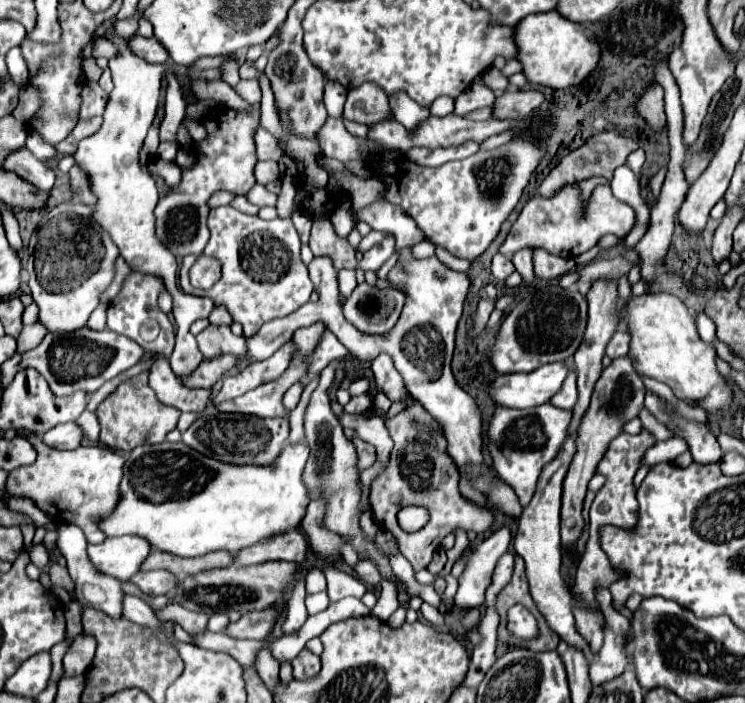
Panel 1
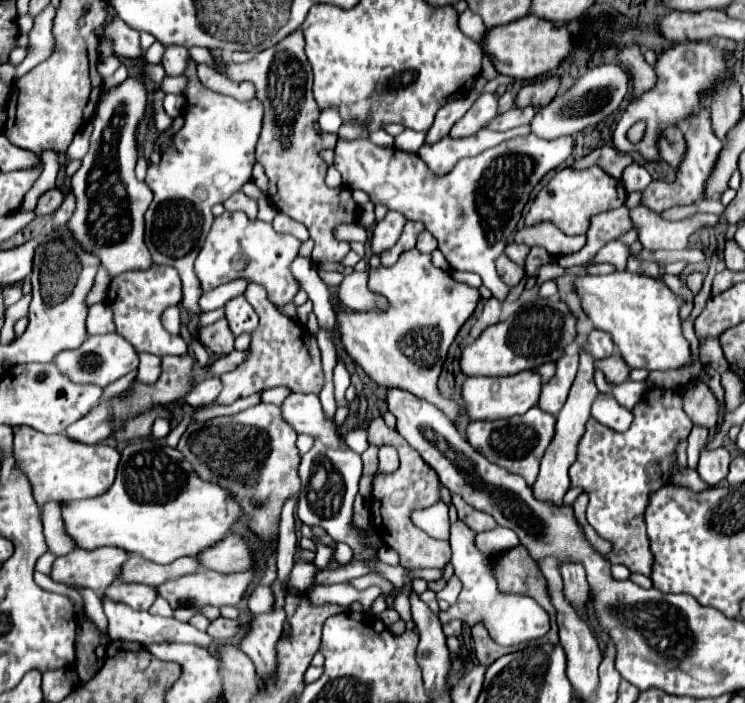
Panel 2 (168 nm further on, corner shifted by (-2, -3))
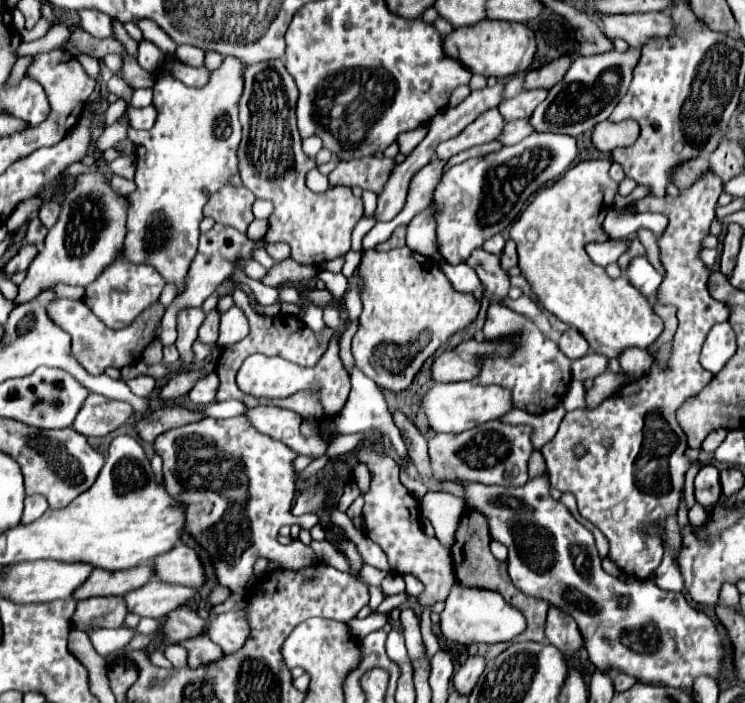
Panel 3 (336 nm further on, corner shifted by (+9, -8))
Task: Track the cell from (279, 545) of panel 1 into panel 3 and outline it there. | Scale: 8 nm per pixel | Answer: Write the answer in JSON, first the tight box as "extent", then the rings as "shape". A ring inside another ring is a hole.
{"extent":[154,544,204,588],"shape":[[[184,544],[174,546],[166,554],[154,558],[154,576],[156,580],[162,580],[166,584],[190,588],[200,588],[204,584],[202,562],[198,554]]]}

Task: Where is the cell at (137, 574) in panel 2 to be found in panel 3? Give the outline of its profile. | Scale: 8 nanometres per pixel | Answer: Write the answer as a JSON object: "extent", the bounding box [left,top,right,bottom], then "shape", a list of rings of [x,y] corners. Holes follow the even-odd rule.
{"extent":[72,566,154,600],"shape":[[[136,566],[128,570],[116,570],[116,572],[100,572],[96,568],[88,580],[72,594],[74,600],[84,600],[92,596],[124,596],[140,584],[146,584],[154,576],[152,566]]]}

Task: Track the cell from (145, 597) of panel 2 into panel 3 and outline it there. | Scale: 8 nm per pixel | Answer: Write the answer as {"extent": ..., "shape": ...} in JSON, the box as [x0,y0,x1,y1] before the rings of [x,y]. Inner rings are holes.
{"extent":[72,596,126,632],"shape":[[[118,596],[88,598],[76,604],[72,626],[82,632],[88,632],[90,628],[120,628],[126,614],[124,600]]]}

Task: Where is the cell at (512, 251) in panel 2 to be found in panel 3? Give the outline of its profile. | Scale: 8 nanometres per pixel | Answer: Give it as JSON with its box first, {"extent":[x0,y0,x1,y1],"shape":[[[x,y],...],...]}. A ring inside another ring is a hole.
{"extent":[482,234,504,254],"shape":[[[496,234],[496,236],[492,236],[492,238],[488,238],[486,242],[484,242],[484,246],[482,246],[486,252],[492,252],[492,254],[500,254],[502,252],[502,248],[504,248],[504,238],[500,236],[500,234]]]}

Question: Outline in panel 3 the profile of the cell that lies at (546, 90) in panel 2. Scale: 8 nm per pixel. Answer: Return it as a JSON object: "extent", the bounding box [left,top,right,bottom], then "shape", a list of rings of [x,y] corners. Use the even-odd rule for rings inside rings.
{"extent":[524,56,572,90],"shape":[[[560,56],[560,58],[552,60],[552,62],[546,62],[538,70],[530,70],[526,74],[524,88],[526,90],[528,88],[546,88],[546,90],[550,90],[560,78],[564,78],[570,64],[572,64],[572,60],[568,56]]]}

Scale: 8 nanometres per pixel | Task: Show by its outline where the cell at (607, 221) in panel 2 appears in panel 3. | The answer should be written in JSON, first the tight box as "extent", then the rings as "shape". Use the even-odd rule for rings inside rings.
{"extent":[542,172,728,578],"shape":[[[708,172],[678,198],[646,196],[634,202],[636,212],[660,212],[668,218],[666,230],[658,236],[660,262],[666,276],[652,300],[676,306],[680,324],[672,340],[670,358],[666,368],[660,368],[654,358],[648,374],[618,388],[598,408],[566,412],[556,436],[542,448],[552,488],[574,494],[580,514],[610,540],[610,558],[622,572],[636,578],[650,578],[662,562],[662,538],[650,534],[648,528],[678,512],[688,468],[694,464],[706,466],[706,462],[688,460],[686,434],[676,420],[676,412],[714,378],[712,372],[700,366],[698,358],[710,328],[728,320],[728,308],[708,294],[708,266],[700,260],[702,238],[716,218],[720,194],[722,180]],[[576,444],[586,448],[582,458],[574,456]]]}

